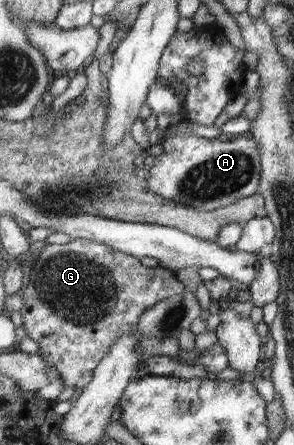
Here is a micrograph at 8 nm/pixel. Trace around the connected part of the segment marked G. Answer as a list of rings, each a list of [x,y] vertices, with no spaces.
[[[67,239],[49,244],[38,257],[29,283],[21,293],[23,328],[27,336],[39,344],[38,355],[60,374],[65,387],[75,386],[75,392],[81,392],[92,380],[97,366],[108,356],[113,343],[126,332],[136,329],[145,310],[169,296],[183,294],[185,288],[174,271],[159,266],[143,266],[140,258],[91,240]]]

